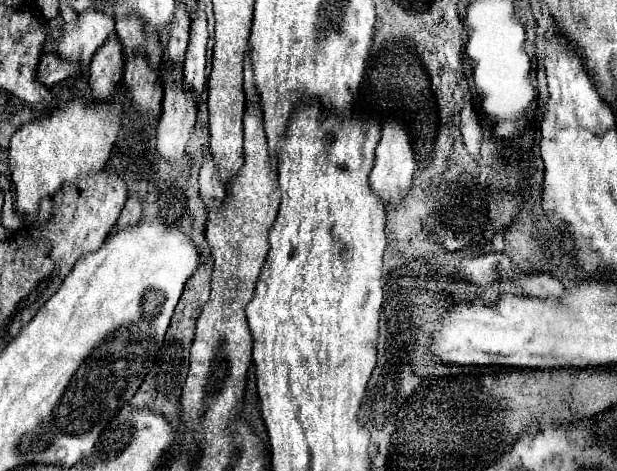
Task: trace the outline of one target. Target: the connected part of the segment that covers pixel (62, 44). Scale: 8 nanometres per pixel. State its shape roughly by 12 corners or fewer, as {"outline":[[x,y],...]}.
{"outline":[[86,9],[62,27],[58,53],[88,65],[114,35],[114,17]]}

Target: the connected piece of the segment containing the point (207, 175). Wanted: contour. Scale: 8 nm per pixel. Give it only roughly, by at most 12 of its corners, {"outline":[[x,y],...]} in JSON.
{"outline":[[210,151],[200,169],[200,197],[206,209],[218,207],[226,187]]}

